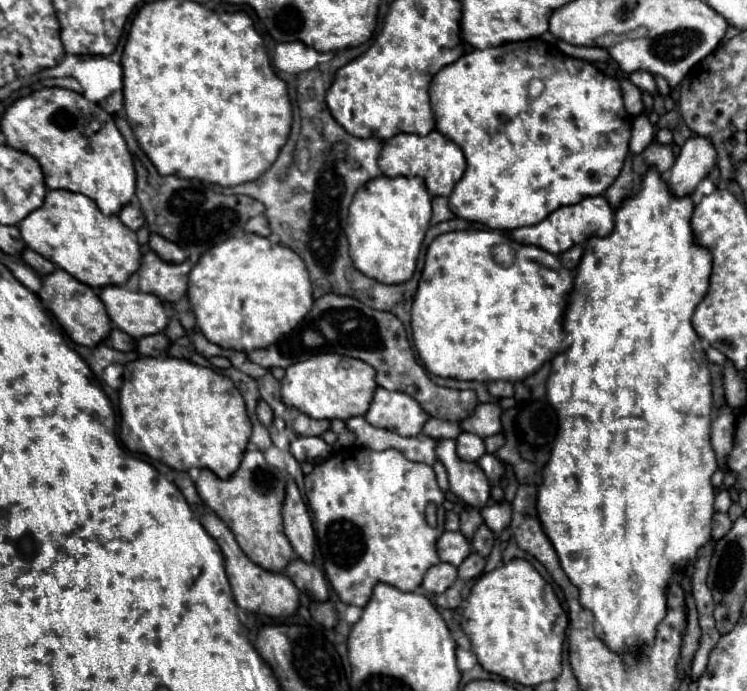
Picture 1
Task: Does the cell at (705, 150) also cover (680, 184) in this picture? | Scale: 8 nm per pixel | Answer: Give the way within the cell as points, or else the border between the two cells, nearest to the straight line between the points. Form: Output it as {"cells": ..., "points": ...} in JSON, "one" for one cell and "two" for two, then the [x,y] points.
{"cells":"one","points":[[696,168],[682,185]]}

